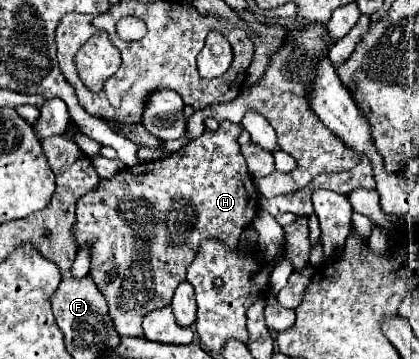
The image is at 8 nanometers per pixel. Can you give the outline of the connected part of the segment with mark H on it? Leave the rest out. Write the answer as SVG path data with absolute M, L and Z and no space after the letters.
M222 122L218 130L206 130L200 138L188 142L178 152L160 160L142 162L132 168L122 168L112 178L100 178L96 192L84 194L76 204L76 246L90 252L90 276L104 292L110 308L110 318L116 332L122 336L142 336L142 318L154 308L168 306L174 290L186 280L188 264L192 264L200 244L208 238L238 246L238 238L246 226L252 224L260 210L260 194L256 192L254 178L246 170L244 156L240 154L238 136L242 126Z

